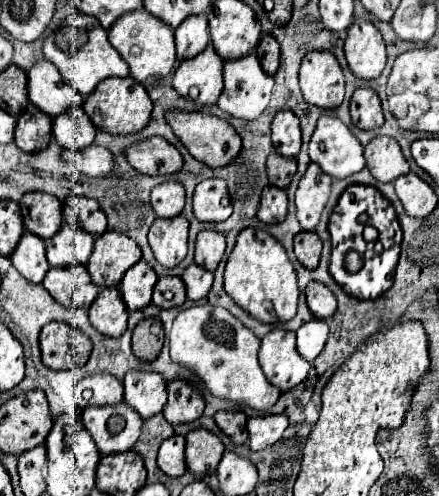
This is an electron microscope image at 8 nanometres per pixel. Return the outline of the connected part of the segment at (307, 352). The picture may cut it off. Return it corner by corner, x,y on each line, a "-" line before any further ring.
325,320
305,322
297,330
297,352
301,354
301,358
305,358
307,362
313,362
323,350
327,342
327,334
329,334
329,326

